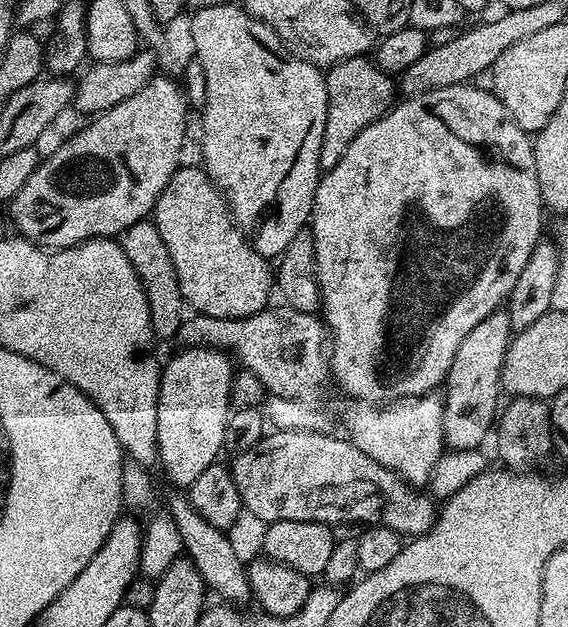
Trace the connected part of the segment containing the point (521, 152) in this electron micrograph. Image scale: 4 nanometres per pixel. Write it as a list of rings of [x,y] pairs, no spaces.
[[[476,84],[451,86],[414,94],[397,101],[374,124],[362,128],[354,140],[342,152],[342,160],[334,168],[323,171],[316,183],[316,195],[312,205],[310,229],[316,245],[316,279],[320,285],[322,321],[330,335],[330,374],[349,399],[357,402],[387,404],[399,398],[418,398],[443,387],[450,364],[454,364],[454,352],[458,344],[481,320],[486,320],[495,310],[508,301],[508,293],[518,284],[522,268],[530,260],[537,242],[541,241],[540,225],[544,222],[545,207],[540,201],[538,172],[534,168],[534,152],[529,131],[518,124],[506,112],[491,89],[479,90]]]

